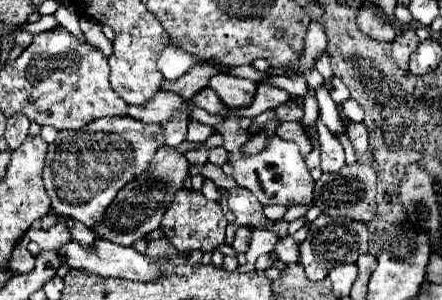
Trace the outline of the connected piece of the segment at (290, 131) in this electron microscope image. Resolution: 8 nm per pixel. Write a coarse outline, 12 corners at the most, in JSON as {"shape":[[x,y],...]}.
{"shape":[[280,122],[276,134],[296,142],[304,156],[312,144],[300,122]]}

